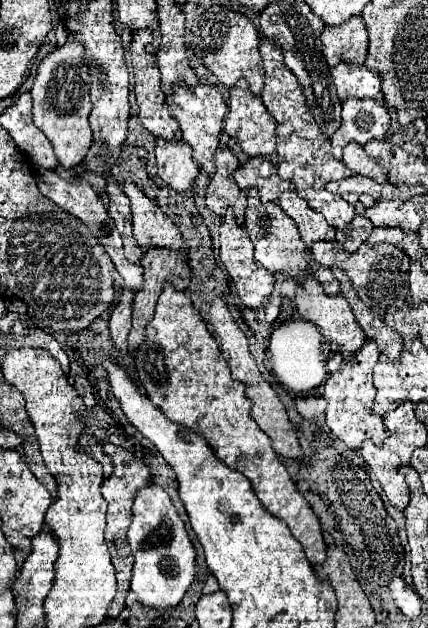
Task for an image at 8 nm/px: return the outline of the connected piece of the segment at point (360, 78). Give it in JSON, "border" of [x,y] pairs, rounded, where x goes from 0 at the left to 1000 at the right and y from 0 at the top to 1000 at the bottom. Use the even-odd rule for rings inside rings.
{"border":[[[794,100],[771,110],[771,119],[780,126],[785,145],[794,161],[808,154],[879,154],[888,148],[888,116],[874,110],[860,110],[855,104],[818,104]]]}

